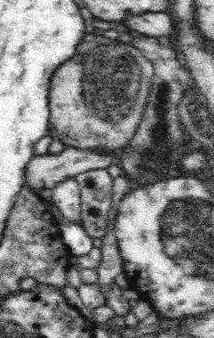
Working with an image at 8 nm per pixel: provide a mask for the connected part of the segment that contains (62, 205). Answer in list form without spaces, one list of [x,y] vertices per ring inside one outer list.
[[[76,177],[62,179],[52,188],[52,194],[58,212],[68,221],[82,225],[81,200]]]

